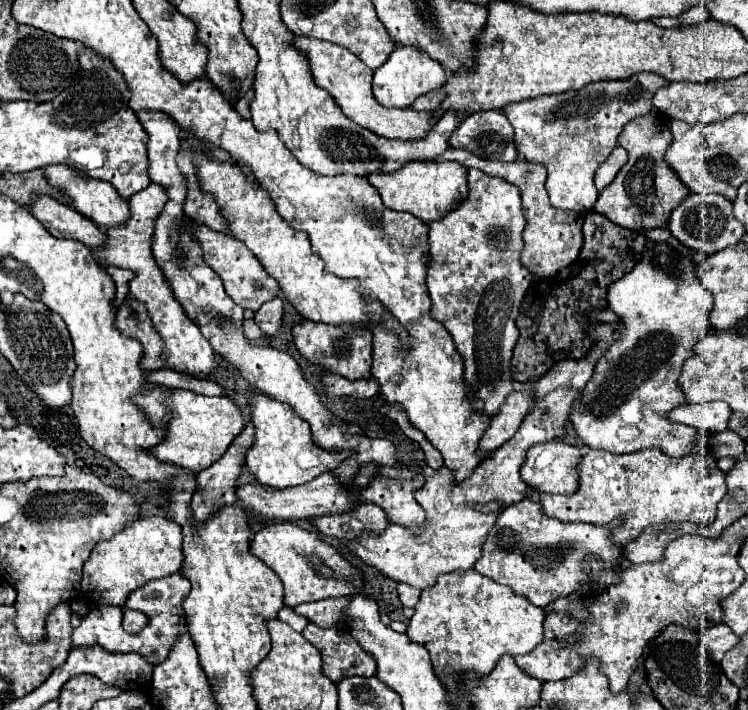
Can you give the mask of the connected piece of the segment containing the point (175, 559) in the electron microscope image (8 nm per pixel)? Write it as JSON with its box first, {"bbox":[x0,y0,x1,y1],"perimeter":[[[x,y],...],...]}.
{"bbox":[82,517,182,605],"perimeter":[[[142,517],[108,541],[98,541],[82,571],[82,591],[98,605],[124,605],[128,595],[148,581],[168,577],[182,567],[182,529],[164,517]]]}

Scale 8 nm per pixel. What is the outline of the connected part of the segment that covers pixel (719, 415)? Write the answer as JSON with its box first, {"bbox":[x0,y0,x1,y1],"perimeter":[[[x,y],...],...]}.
{"bbox":[668,401,732,433],"perimeter":[[[712,401],[712,403],[702,403],[702,405],[682,405],[668,413],[668,417],[676,423],[692,425],[700,431],[710,431],[710,433],[722,433],[728,429],[732,409],[724,401]]]}

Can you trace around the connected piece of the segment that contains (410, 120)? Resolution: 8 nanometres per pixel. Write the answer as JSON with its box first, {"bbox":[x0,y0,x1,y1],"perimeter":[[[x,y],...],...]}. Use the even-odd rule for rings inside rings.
{"bbox":[294,37,436,141],"perimeter":[[[296,37],[294,45],[308,55],[316,85],[326,89],[336,99],[340,109],[360,127],[364,127],[368,131],[374,131],[376,135],[386,137],[386,139],[410,141],[410,139],[424,139],[428,135],[428,129],[432,129],[436,125],[432,113],[428,113],[428,111],[382,107],[372,95],[372,87],[370,87],[372,71],[348,49],[344,49],[340,45],[334,45],[334,43],[328,43],[328,41],[310,39],[310,37]]]}

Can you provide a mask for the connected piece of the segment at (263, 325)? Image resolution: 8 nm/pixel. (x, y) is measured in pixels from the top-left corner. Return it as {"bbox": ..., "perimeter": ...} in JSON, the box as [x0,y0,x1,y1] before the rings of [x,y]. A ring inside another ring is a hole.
{"bbox":[254,297,284,335],"perimeter":[[[276,297],[268,303],[264,303],[256,315],[254,315],[254,321],[256,325],[266,333],[266,335],[274,335],[280,331],[280,319],[282,319],[282,313],[284,313],[284,307],[282,307],[282,301]]]}

